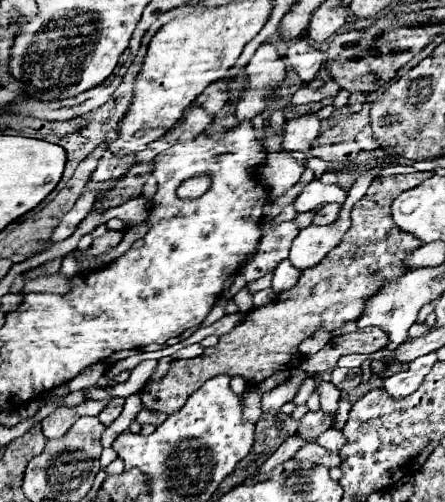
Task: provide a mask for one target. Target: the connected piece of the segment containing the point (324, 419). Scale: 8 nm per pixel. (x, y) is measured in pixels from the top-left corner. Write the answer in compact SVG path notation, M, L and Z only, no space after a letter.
M308 411L308 413L300 419L300 431L298 431L296 435L306 437L308 441L316 441L318 435L324 433L324 431L330 427L330 423L332 423L330 415L322 413L322 411L318 411L318 413Z

